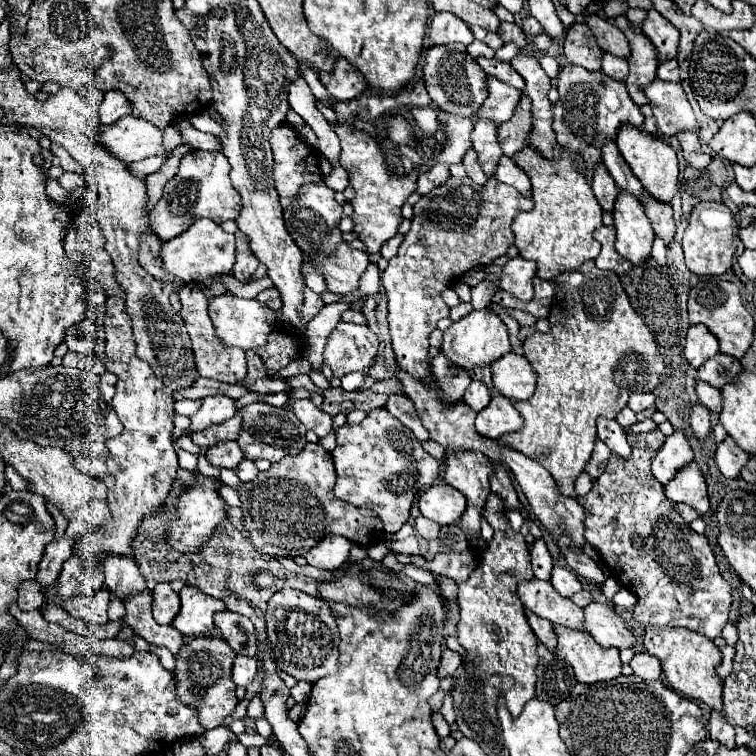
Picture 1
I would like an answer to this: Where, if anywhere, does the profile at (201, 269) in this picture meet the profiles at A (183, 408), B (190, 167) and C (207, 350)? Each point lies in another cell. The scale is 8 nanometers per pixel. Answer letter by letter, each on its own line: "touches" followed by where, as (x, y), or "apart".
A: apart
B: touches (195, 221)
C: touches (191, 283)

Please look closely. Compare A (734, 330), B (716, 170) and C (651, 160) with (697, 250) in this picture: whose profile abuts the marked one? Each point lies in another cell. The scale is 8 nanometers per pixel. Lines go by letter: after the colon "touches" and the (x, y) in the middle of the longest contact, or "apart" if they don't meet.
A: touches (711, 275)
B: touches (702, 202)
C: apart

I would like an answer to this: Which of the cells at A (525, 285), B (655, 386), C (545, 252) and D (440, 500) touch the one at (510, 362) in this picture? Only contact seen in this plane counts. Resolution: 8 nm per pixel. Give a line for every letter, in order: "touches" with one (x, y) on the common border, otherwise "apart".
A: apart
B: touches (536, 379)
C: apart
D: apart

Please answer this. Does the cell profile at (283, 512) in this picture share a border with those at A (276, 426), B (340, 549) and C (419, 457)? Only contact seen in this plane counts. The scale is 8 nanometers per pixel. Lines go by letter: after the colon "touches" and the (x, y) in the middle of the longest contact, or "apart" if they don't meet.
A: touches (291, 455)
B: touches (326, 536)
C: touches (350, 502)

